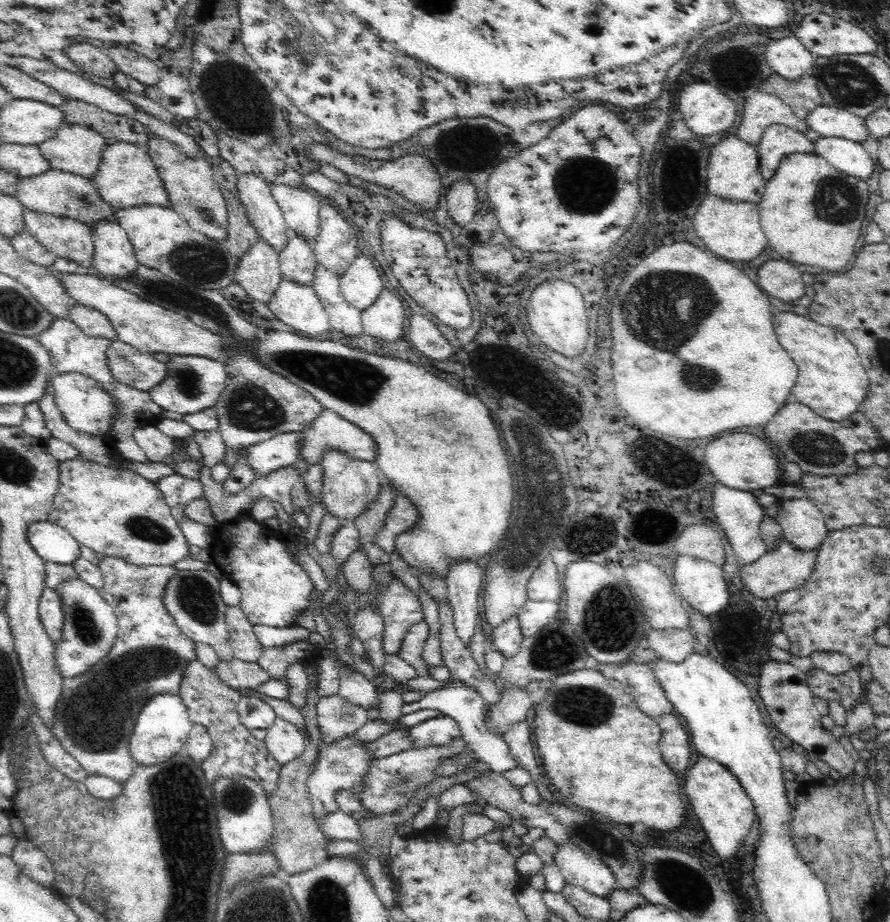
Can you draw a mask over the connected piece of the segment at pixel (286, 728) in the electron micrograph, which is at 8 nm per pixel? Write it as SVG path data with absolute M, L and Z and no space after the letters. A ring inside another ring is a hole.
M277 717L267 731L266 747L280 764L285 765L304 753L306 738L295 725Z

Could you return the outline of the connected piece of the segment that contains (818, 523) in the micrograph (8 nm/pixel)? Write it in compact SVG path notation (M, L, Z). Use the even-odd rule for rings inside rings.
M806 497L779 500L778 512L783 540L800 550L819 548L829 533L825 516Z

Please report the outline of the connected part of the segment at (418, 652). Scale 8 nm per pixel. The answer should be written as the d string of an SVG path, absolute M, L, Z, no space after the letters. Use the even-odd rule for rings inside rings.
M422 620L413 624L406 633L406 636L404 636L404 640L400 644L400 650L396 652L404 661L410 663L412 668L416 670L417 675L422 677L429 677L427 665L422 658L423 648L428 634L429 628L426 621Z

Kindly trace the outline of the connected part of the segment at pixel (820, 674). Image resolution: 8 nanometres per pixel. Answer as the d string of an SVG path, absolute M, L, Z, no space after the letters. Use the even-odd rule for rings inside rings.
M812 668L805 676L814 697L827 700L828 703L832 700L838 701L847 712L857 706L863 694L859 675L853 669L845 674L833 676L818 668Z

